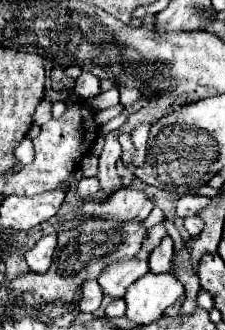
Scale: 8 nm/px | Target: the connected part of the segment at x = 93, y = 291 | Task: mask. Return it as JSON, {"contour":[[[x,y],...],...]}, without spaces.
{"contour":[[[89,280],[81,288],[81,300],[79,300],[79,310],[81,312],[95,312],[101,306],[103,294],[97,284],[97,280]]]}

